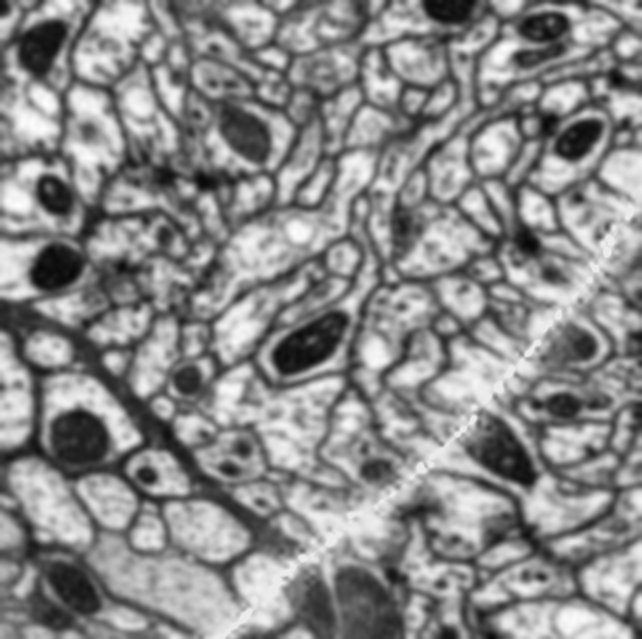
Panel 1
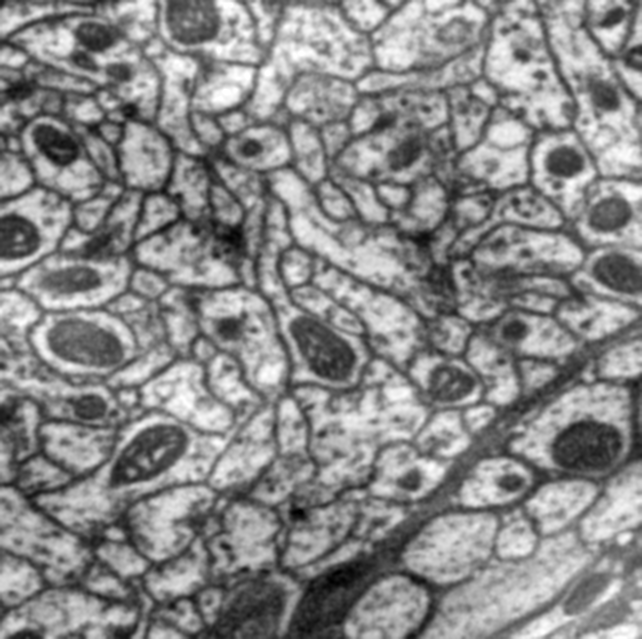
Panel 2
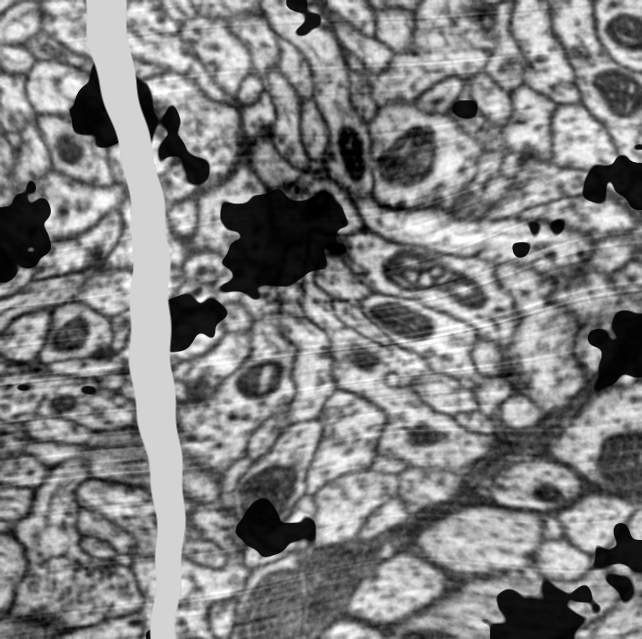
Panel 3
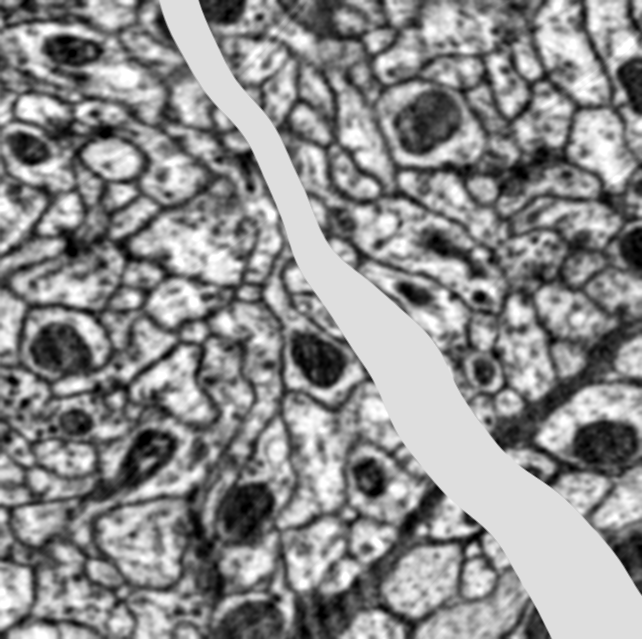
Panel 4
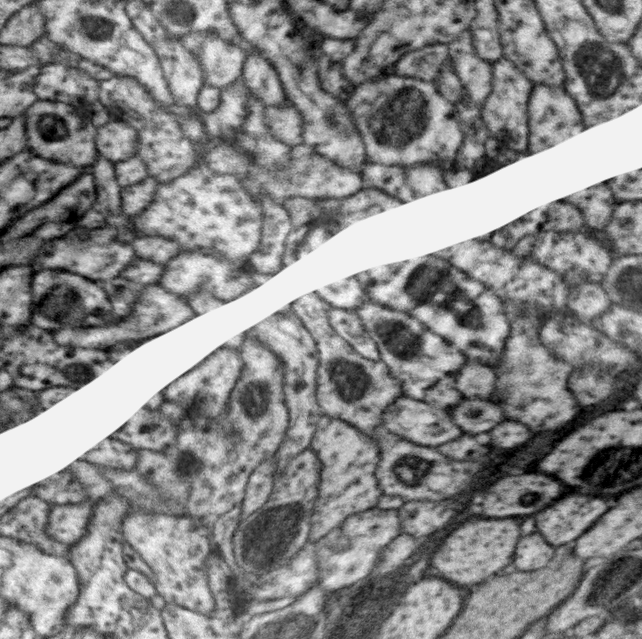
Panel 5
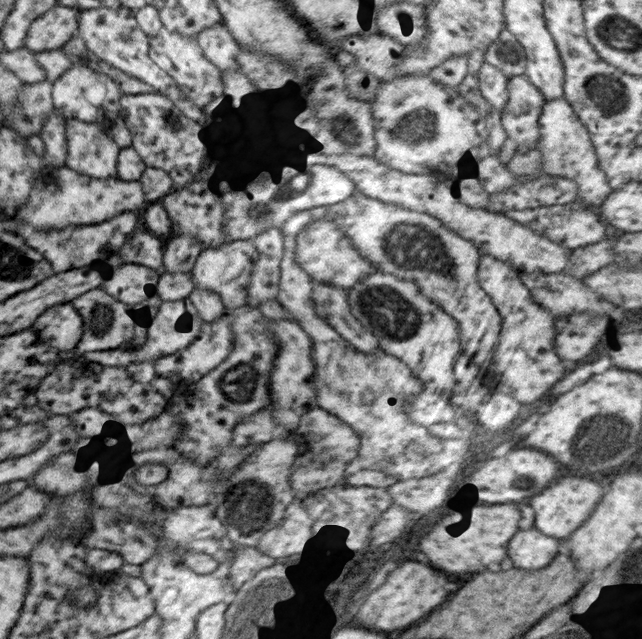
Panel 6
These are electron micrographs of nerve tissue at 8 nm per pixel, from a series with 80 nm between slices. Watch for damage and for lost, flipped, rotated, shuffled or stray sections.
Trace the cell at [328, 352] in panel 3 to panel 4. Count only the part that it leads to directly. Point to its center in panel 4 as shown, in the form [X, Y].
[251, 323]

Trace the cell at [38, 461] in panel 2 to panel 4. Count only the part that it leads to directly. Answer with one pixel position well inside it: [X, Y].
[45, 486]

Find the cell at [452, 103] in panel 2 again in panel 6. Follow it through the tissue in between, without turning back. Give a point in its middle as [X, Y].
[494, 85]

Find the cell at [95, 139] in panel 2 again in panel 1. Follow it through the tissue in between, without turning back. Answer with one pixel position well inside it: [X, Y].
[530, 151]

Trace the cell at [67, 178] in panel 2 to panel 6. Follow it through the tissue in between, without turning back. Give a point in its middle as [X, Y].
[95, 151]

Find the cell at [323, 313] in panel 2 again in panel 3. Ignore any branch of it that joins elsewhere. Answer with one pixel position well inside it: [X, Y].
[350, 313]

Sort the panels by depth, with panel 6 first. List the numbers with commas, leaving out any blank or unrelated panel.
6, 3, 5, 4, 1, 2

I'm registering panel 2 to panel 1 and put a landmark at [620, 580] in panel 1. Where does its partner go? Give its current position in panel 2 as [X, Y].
[7, 578]

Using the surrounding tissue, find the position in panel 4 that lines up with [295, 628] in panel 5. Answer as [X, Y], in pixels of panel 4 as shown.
[267, 617]

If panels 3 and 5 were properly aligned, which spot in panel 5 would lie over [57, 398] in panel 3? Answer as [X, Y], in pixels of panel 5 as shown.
[74, 366]

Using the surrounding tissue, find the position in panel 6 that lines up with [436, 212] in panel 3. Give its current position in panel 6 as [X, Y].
[438, 184]

